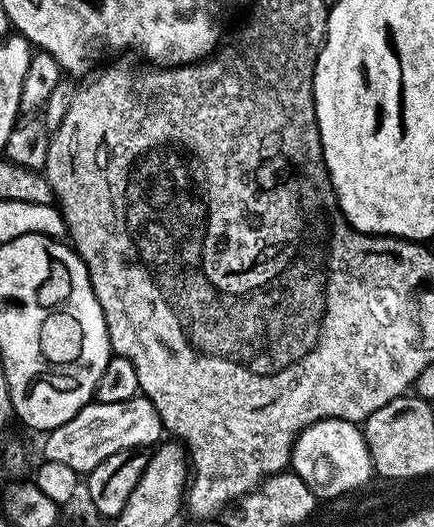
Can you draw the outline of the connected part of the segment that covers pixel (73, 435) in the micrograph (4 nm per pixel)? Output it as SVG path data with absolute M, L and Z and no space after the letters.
M136 394L132 400L86 404L81 411L65 426L57 426L46 433L43 444L43 456L53 462L61 462L74 472L90 474L105 458L117 454L126 448L146 449L147 444L155 446L160 443L165 429L153 402L142 394Z

